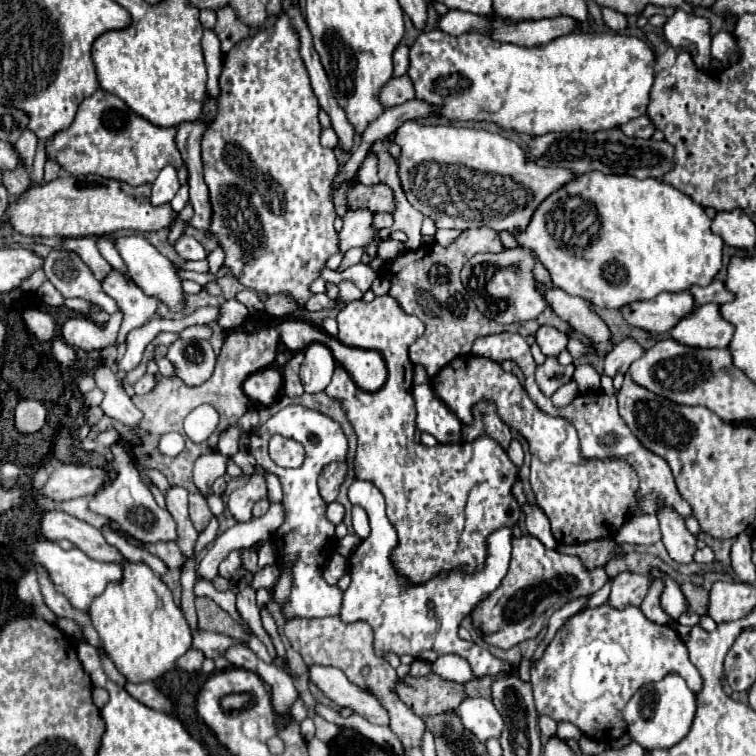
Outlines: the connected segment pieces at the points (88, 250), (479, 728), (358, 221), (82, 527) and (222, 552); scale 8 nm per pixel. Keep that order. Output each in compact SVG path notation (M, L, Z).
M92 236L68 238L68 240L64 240L64 246L66 246L66 250L76 252L82 258L82 262L92 270L92 274L94 274L96 280L102 282L102 278L106 278L106 274L110 274L112 266L100 256L96 240Z
M466 698L458 708L458 716L464 728L470 730L482 744L492 738L498 740L504 730L502 714L486 698Z
M358 208L358 210L348 210L344 216L344 228L338 234L338 250L346 252L354 246L366 246L366 252L376 256L378 250L378 242L374 242L374 232L376 228L372 228L372 212L366 208Z
M54 510L44 512L42 514L42 534L52 542L58 542L62 538L70 540L92 560L122 562L122 554L118 552L118 548L110 546L98 528L94 528L66 512L54 512Z
M270 504L270 510L262 518L256 518L256 520L250 520L250 522L244 522L244 524L234 524L232 528L228 528L226 532L222 532L214 540L214 546L208 550L208 554L200 562L198 574L204 580L216 578L218 576L218 564L232 550L254 546L258 540L268 542L282 522L284 522L282 504Z

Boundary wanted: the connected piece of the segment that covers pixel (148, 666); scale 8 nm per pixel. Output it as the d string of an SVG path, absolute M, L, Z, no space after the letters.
M122 562L124 578L112 582L92 602L90 620L106 654L128 682L154 682L176 668L176 660L192 648L192 632L166 584L146 564Z

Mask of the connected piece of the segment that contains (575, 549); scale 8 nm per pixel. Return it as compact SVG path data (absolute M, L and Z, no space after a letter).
M604 538L604 540L594 540L594 542L586 542L586 544L574 544L574 546L558 546L556 550L562 554L574 554L578 558L582 558L584 566L588 570L594 568L602 568L612 556L612 546L614 540Z

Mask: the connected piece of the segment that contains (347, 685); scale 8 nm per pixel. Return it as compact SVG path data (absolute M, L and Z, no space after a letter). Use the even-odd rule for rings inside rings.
M314 664L314 666L308 666L308 678L318 686L318 690L324 696L328 696L338 706L350 708L352 712L364 716L372 724L378 724L378 726L388 724L388 714L380 706L380 702L372 694L354 686L346 678L346 674L342 674L342 670Z

